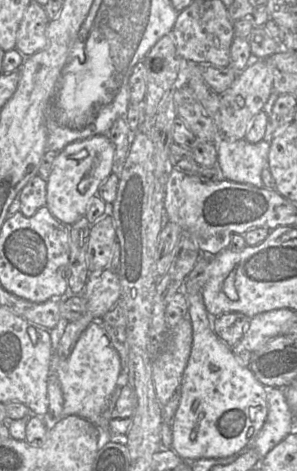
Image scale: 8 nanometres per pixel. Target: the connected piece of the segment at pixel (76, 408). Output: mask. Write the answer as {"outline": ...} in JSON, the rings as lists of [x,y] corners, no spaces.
{"outline":[[[94,321],[83,331],[78,338],[71,354],[66,359],[60,359],[57,368],[57,376],[60,381],[63,393],[63,411],[62,415],[77,415],[93,423],[99,429],[98,447],[101,448],[109,441],[116,441],[123,445],[127,444],[127,434],[113,435],[109,430],[109,421],[105,410],[108,401],[113,394],[118,376],[121,370],[120,357],[116,349],[110,342],[110,339],[102,327],[101,323]]]}

